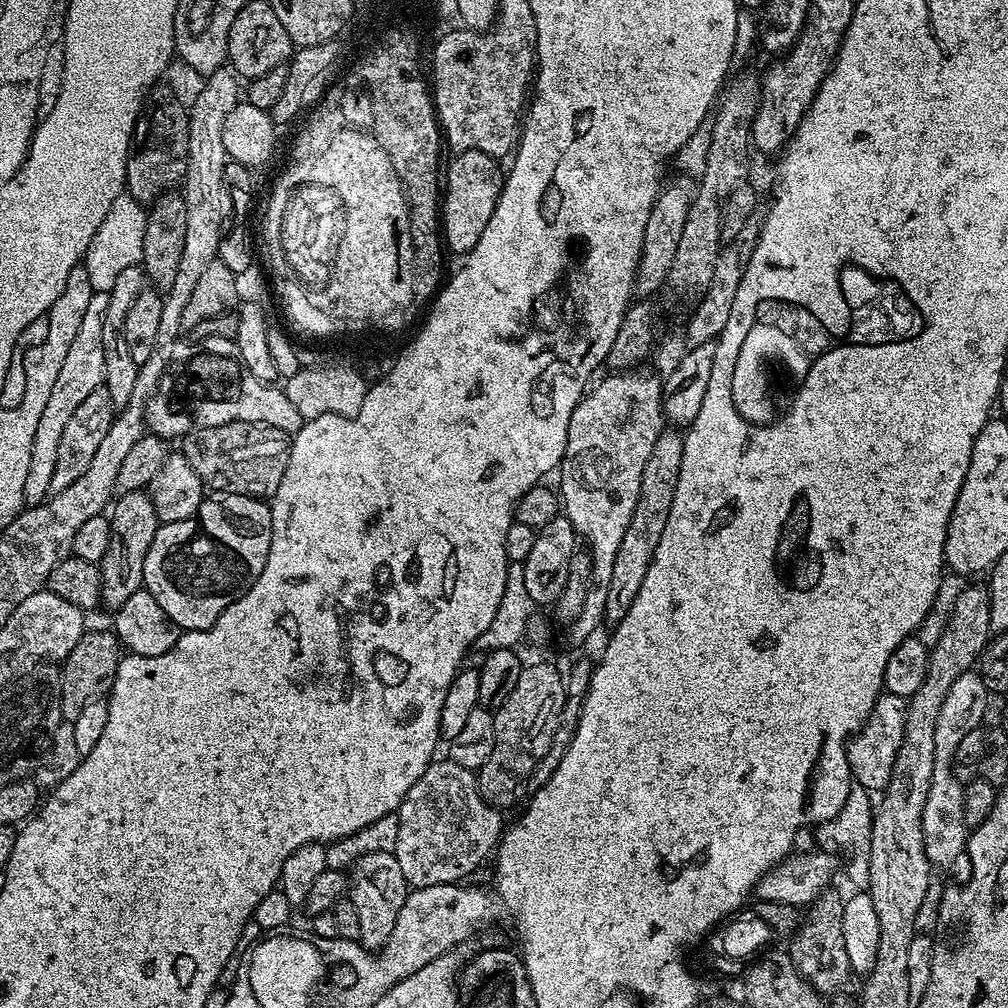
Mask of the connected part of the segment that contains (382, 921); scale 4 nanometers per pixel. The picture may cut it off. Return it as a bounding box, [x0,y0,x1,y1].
[350,851,409,950]

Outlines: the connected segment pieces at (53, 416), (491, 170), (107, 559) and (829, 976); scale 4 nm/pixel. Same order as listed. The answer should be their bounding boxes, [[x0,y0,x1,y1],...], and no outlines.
[[24,291,107,506],[442,150,505,254],[100,490,161,610],[790,887,853,994]]

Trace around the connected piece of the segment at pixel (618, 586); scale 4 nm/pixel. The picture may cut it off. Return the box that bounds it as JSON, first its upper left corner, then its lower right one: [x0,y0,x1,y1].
[605,430,683,622]

